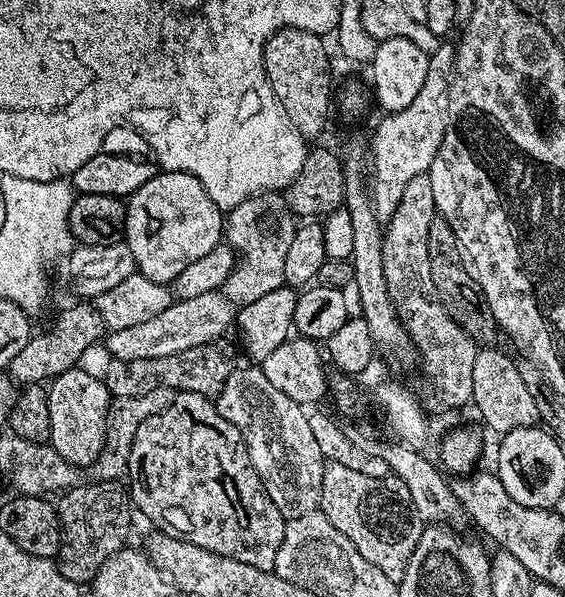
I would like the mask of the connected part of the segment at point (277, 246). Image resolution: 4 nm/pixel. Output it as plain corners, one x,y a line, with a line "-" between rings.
278,192
253,194
244,204
229,211
224,218
224,238
236,251
234,271
224,280
220,293
241,308
284,284
284,259
292,244
296,225
295,215

